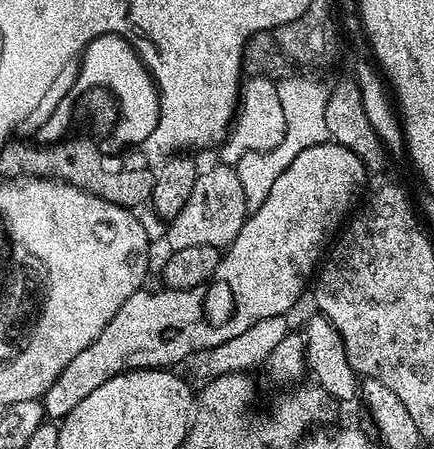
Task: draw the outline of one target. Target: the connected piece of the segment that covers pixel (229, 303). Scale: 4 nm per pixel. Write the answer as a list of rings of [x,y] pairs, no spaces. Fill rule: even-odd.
[[[329,142],[302,150],[278,174],[266,202],[251,209],[242,230],[238,230],[238,238],[223,249],[211,280],[190,290],[141,290],[126,298],[102,334],[82,354],[70,358],[70,366],[62,369],[44,392],[42,403],[47,419],[63,420],[82,398],[119,372],[133,372],[135,368],[168,370],[191,352],[207,353],[266,318],[288,316],[304,287],[309,287],[326,245],[349,215],[348,207],[355,202],[356,191],[368,179],[370,173],[362,158],[354,150],[346,150],[346,146]]]

